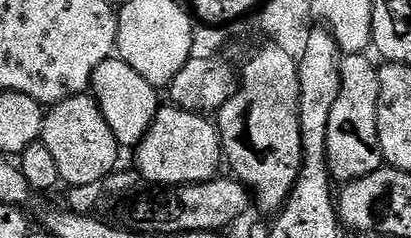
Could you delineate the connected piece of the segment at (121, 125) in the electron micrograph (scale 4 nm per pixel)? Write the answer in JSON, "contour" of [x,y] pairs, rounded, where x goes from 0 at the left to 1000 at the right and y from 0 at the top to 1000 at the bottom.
{"contour":[[[268,248],[241,265],[231,290],[221,399],[243,441],[251,500],[260,500],[260,534],[270,534],[287,613],[331,618],[353,580],[387,454],[382,391],[377,361],[358,349],[358,332],[348,332],[348,315],[307,256]]]}

